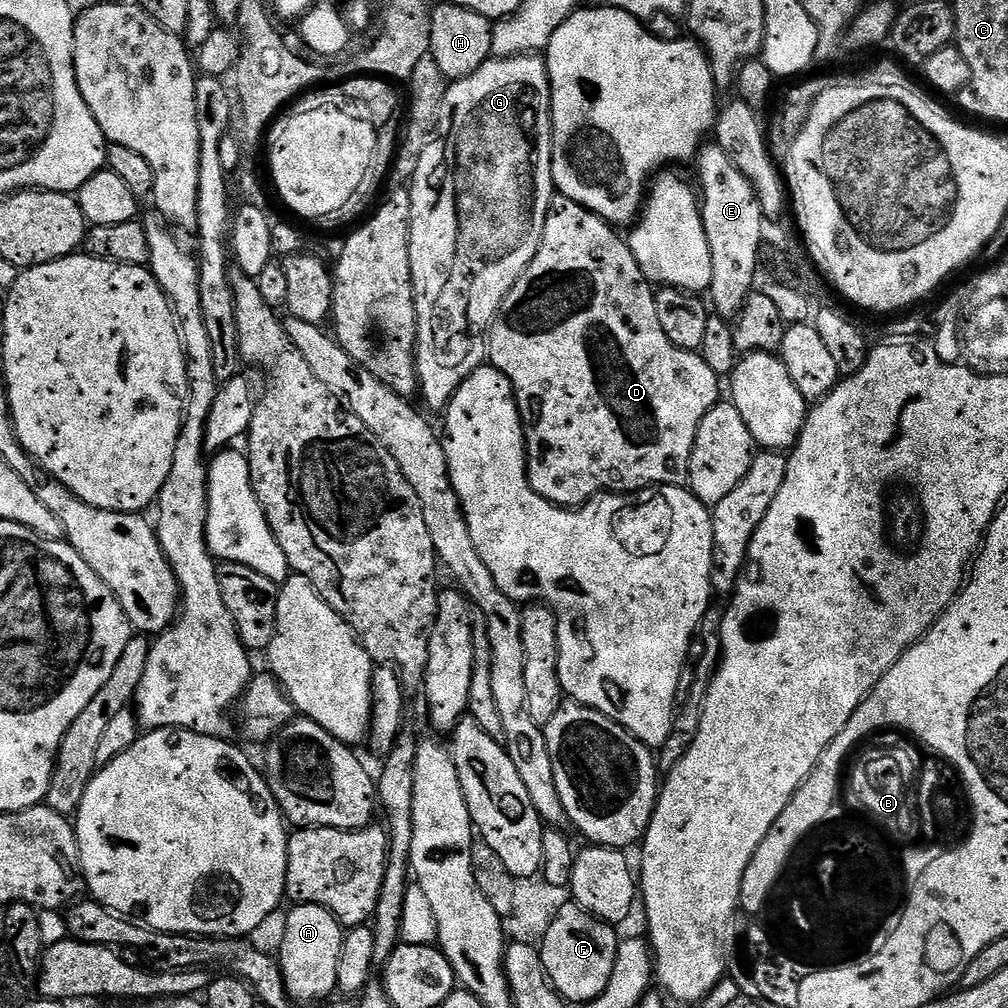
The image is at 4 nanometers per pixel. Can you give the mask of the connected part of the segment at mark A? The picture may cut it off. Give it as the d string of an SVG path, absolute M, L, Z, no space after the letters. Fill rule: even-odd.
M300 902L284 920L284 937L280 940L278 959L286 982L288 997L297 1005L324 1000L337 991L338 958L342 954L345 929L336 916L320 902Z

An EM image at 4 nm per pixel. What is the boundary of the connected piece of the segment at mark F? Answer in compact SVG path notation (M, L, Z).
M571 902L557 911L538 947L542 966L554 991L569 1005L585 1006L598 999L606 990L614 971L615 956L620 943L613 925L590 915L585 908Z

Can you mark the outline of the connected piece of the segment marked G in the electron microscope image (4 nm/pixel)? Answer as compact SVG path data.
M540 54L526 56L502 56L490 58L474 74L461 80L449 83L446 94L442 98L440 121L436 123L436 131L432 141L422 150L422 158L418 162L416 172L410 181L412 205L410 214L410 270L412 285L416 291L416 378L418 381L419 399L424 399L423 407L429 413L443 413L452 401L452 395L460 388L460 383L481 367L486 360L486 337L492 320L498 314L506 294L518 282L518 278L526 270L528 263L540 245L542 230L546 226L546 214L554 195L552 182L552 87L548 77L548 65Z

